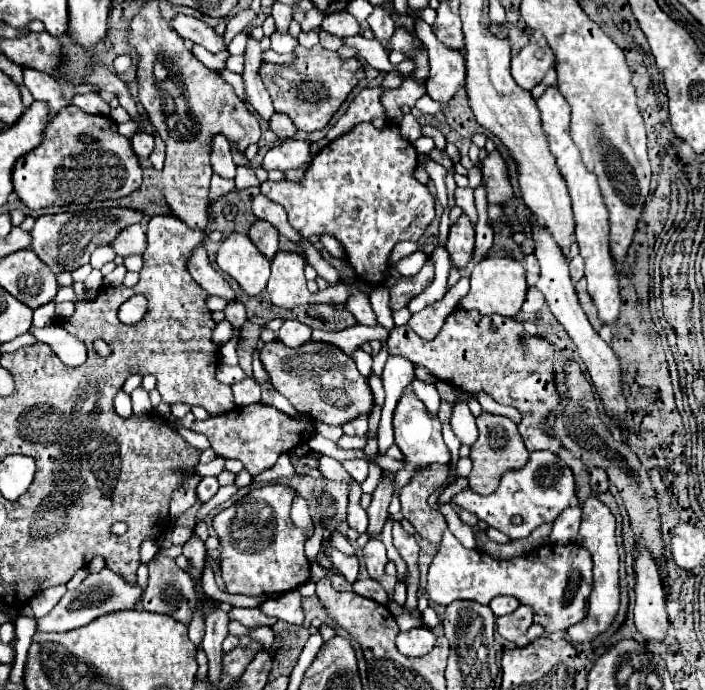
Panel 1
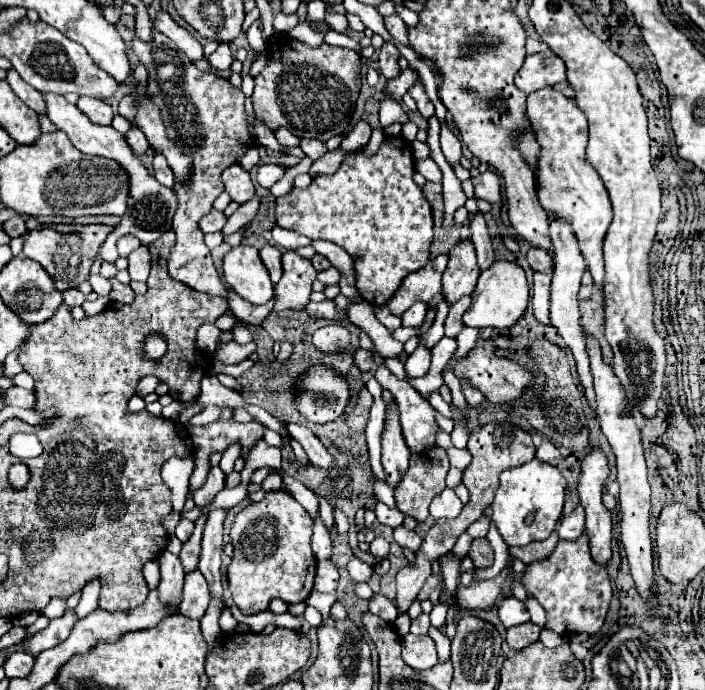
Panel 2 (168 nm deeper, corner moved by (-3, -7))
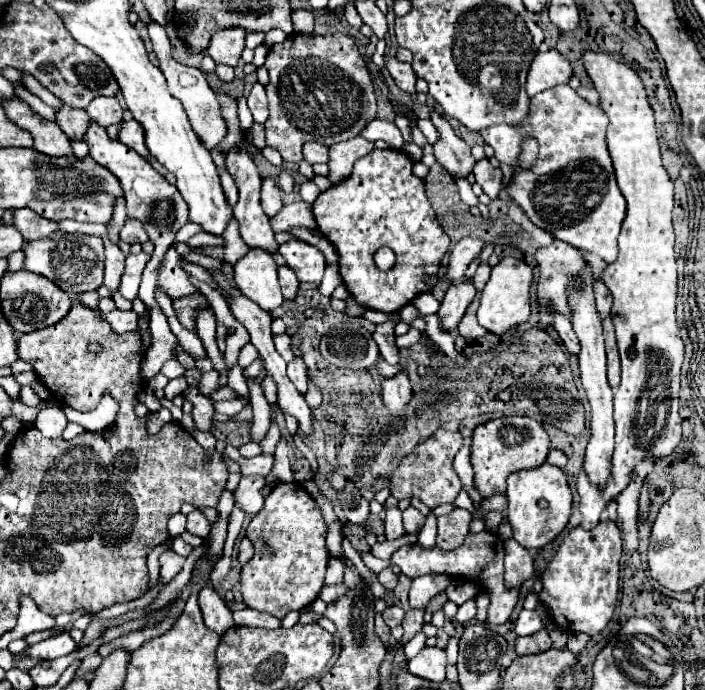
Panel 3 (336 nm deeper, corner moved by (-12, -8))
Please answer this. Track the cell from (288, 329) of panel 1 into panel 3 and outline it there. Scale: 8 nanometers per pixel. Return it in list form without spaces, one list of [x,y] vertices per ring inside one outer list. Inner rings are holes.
[[[300,357],[296,361],[292,361],[292,363],[288,363],[288,379],[296,385],[296,389],[302,395],[306,393],[306,381],[308,381],[308,377],[306,377],[306,365],[304,365],[304,361]]]

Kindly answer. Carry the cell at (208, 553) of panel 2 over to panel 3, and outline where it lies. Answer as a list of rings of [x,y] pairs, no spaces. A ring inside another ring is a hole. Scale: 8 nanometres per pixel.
[[[254,475],[254,477],[242,477],[240,479],[240,485],[234,493],[236,497],[236,503],[240,503],[240,507],[244,509],[246,514],[256,514],[263,508],[264,497],[260,493],[260,489],[266,485],[266,479],[260,477],[260,475]]]

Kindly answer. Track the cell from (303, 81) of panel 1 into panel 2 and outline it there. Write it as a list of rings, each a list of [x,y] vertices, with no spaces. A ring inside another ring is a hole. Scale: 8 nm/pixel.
[[[271,36],[269,40],[269,54],[271,64],[255,76],[255,90],[253,90],[253,106],[259,120],[263,120],[271,130],[277,130],[279,126],[289,128],[299,138],[315,138],[321,142],[327,142],[333,136],[339,136],[347,130],[355,100],[361,90],[361,56],[355,50],[349,48],[337,48],[329,44],[321,44],[317,48],[311,48],[307,44],[301,44],[297,40],[291,40],[289,36]]]

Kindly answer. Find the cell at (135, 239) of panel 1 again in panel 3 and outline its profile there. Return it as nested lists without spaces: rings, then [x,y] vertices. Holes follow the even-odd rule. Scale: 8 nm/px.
[[[126,219],[122,231],[120,231],[120,239],[126,243],[146,243],[148,241],[148,233],[142,225],[142,221],[138,219]]]

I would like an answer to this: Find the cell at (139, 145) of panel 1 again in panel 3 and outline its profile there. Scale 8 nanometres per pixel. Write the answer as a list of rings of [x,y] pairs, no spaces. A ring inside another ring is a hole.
[[[134,119],[122,121],[122,127],[120,127],[120,131],[118,131],[118,139],[120,139],[124,145],[132,147],[138,155],[148,157],[148,149],[146,149],[146,143],[144,143],[144,131],[142,131],[140,123],[136,123]]]

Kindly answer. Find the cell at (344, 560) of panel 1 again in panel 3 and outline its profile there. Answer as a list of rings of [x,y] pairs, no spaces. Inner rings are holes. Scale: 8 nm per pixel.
[[[384,569],[382,573],[378,573],[378,581],[386,587],[386,589],[394,589],[396,583],[398,583],[398,575],[392,571],[392,569]]]

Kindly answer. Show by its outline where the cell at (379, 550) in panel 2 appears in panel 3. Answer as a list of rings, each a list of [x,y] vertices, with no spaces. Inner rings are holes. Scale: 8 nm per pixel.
[[[398,505],[394,507],[386,507],[386,539],[398,539],[404,535],[404,527],[402,527],[402,511],[398,509]]]

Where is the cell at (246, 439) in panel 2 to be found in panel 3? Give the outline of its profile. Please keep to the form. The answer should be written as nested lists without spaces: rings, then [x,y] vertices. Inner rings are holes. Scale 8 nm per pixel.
[[[192,387],[192,391],[186,391],[186,397],[192,401],[194,409],[192,409],[192,419],[196,429],[200,431],[212,431],[212,399],[200,395],[200,391],[196,387]]]

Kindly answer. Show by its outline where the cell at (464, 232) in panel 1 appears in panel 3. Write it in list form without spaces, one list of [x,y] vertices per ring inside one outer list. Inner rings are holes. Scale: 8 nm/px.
[[[460,283],[460,285],[452,285],[446,291],[446,297],[438,309],[438,317],[440,317],[440,327],[444,331],[456,331],[460,319],[466,313],[466,307],[472,303],[476,295],[474,283]]]

